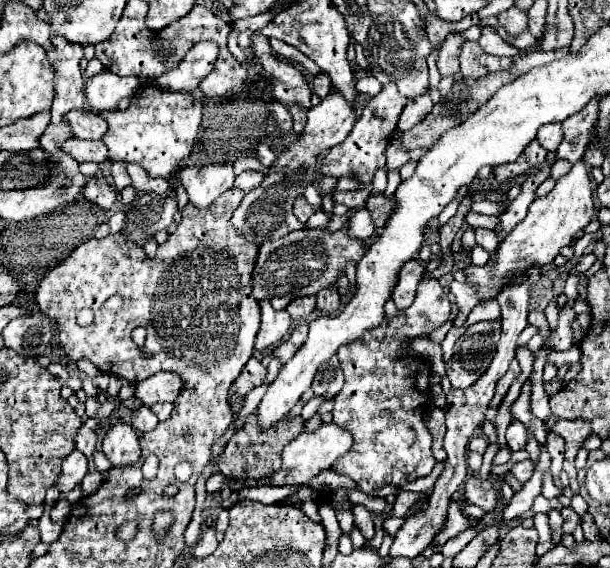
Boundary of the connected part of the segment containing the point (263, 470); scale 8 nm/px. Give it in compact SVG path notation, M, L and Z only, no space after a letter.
M249 414L243 422L241 428L235 430L235 434L231 436L229 444L225 446L223 452L223 460L219 464L219 470L223 476L235 476L235 478L261 478L261 476L269 476L277 470L281 470L281 452L283 448L295 440L301 432L305 430L305 420L301 416L291 416L287 414L281 422L277 422L271 430L263 430L257 416Z

